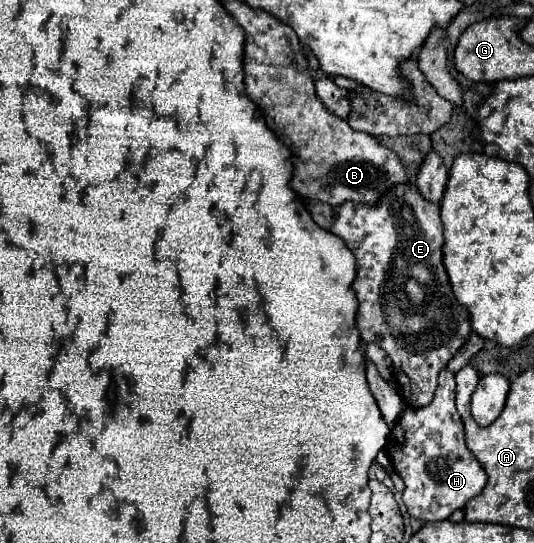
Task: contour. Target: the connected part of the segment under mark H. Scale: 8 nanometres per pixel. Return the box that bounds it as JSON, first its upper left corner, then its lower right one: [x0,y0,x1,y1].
[385,370,487,522]

